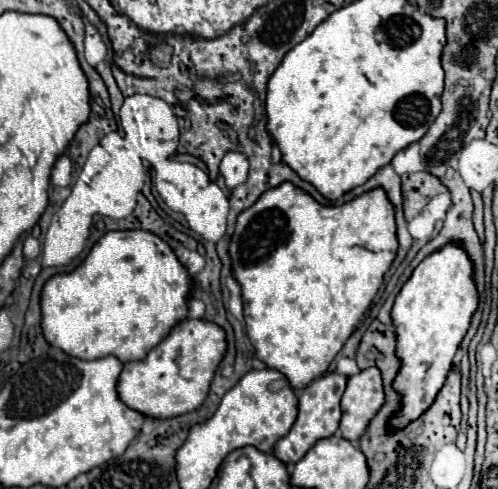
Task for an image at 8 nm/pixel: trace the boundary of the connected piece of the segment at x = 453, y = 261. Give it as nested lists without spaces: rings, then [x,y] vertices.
[[[450,241],[436,253],[428,255],[412,271],[392,309],[392,321],[398,327],[396,353],[402,361],[400,377],[396,377],[396,389],[400,389],[400,395],[404,397],[404,409],[400,409],[396,425],[414,421],[434,401],[446,381],[454,353],[470,327],[476,307],[478,289],[474,283],[474,263],[462,243]]]

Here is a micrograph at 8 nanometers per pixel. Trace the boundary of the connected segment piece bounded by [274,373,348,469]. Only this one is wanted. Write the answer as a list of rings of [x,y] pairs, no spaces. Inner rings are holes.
[[[328,373],[328,375],[322,375],[320,379],[316,377],[312,381],[310,387],[306,387],[300,397],[298,397],[298,419],[296,423],[292,425],[290,433],[284,435],[276,447],[274,447],[274,455],[286,463],[290,469],[308,453],[308,449],[320,441],[320,439],[326,439],[330,435],[334,435],[338,431],[338,425],[340,425],[340,417],[342,417],[342,409],[340,409],[340,399],[346,391],[346,385],[348,385],[348,377],[346,375],[340,375],[340,373]]]

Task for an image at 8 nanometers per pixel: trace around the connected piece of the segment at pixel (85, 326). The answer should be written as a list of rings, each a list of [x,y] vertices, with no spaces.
[[[108,231],[106,235],[100,237],[100,241],[90,249],[88,257],[72,271],[72,273],[64,273],[64,275],[54,275],[42,289],[42,331],[46,341],[52,347],[60,347],[66,353],[72,353],[74,357],[80,359],[98,359],[98,357],[106,357],[106,355],[116,355],[120,361],[128,363],[128,361],[140,361],[148,355],[148,349],[156,347],[170,331],[174,325],[178,325],[186,315],[188,315],[188,297],[192,291],[192,277],[186,271],[186,267],[178,261],[178,257],[174,255],[172,247],[162,241],[160,237],[156,237],[154,233],[148,231]]]

